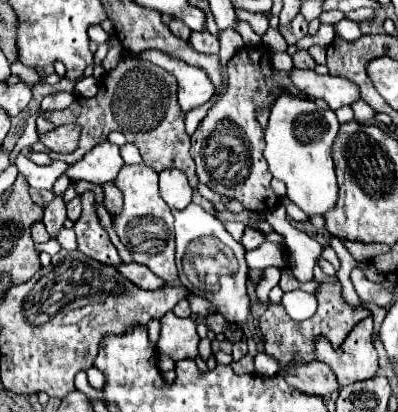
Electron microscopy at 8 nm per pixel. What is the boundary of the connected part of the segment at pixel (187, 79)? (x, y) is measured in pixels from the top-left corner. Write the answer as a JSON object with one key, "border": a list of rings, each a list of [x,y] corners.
{"border":[[[159,50],[143,52],[137,58],[157,64],[177,78],[177,98],[183,112],[207,102],[215,92],[215,86],[207,76],[207,72],[203,72],[203,68],[195,68],[183,60],[175,60],[173,56],[167,56],[165,52],[159,52]]]}

